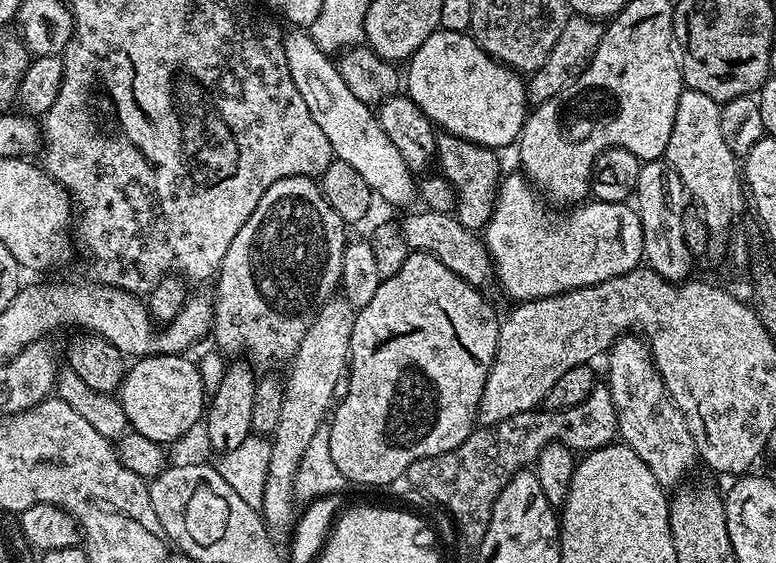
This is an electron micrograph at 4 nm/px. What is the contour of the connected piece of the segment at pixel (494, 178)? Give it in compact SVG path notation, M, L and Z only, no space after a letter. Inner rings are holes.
M440 134L436 137L436 156L438 164L440 160L439 171L456 192L456 219L462 222L462 226L482 230L490 222L496 205L496 193L500 190L502 171L500 160L496 157L499 155L493 149L483 148L481 144Z

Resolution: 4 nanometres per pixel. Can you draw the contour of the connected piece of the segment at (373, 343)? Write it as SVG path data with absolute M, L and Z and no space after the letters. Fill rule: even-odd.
M415 250L409 251L406 262L402 262L402 270L398 270L398 274L381 279L378 291L374 293L374 298L370 298L370 302L359 305L354 322L354 334L350 334L352 355L350 371L346 376L346 387L343 389L342 395L331 413L330 423L327 425L330 434L330 458L334 458L334 466L338 466L338 470L342 470L344 479L349 485L369 484L370 487L376 488L379 484L392 484L399 476L401 479L407 473L408 465L414 461L446 454L459 446L472 433L478 420L476 411L480 405L482 390L486 386L488 371L494 362L494 354L500 341L501 321L498 316L496 320L496 312L492 308L495 307L485 300L483 294L462 278L458 278L458 274L454 274L454 270L442 266L442 262L438 262L438 258L434 258L429 252Z

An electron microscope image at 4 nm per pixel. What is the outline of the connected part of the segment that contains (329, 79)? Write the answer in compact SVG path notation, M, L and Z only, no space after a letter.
M304 30L289 31L284 37L286 62L290 66L290 74L294 78L294 86L298 86L298 94L310 106L310 114L314 114L314 122L322 129L322 134L330 138L330 146L335 159L350 162L362 178L372 187L373 193L380 196L388 204L408 204L418 196L418 184L412 176L413 169L398 154L398 149L390 138L386 138L386 130L382 130L377 113L369 105L362 103L342 82L337 61L312 41L311 35Z

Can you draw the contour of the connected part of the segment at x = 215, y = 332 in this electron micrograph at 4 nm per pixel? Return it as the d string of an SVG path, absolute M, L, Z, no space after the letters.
M291 176L290 178L282 178L278 182L274 182L274 186L270 186L270 190L266 190L266 194L262 194L262 198L258 202L254 214L250 214L246 226L242 226L242 230L238 230L238 234L234 234L234 242L230 242L230 250L226 250L226 258L222 258L220 263L220 271L214 280L216 296L214 295L212 331L210 333L211 339L216 339L217 345L215 344L215 347L229 357L232 355L232 358L239 357L236 355L239 354L241 348L249 356L245 357L256 366L259 366L259 364L287 365L292 357L295 356L298 346L302 346L302 340L306 338L306 332L310 330L310 326L316 317L317 306L323 304L325 300L331 300L334 293L340 288L342 254L346 243L344 231L346 231L344 220L338 218L338 214L334 214L330 202L326 202L326 198L320 193L319 187L314 186L313 181L309 177Z

